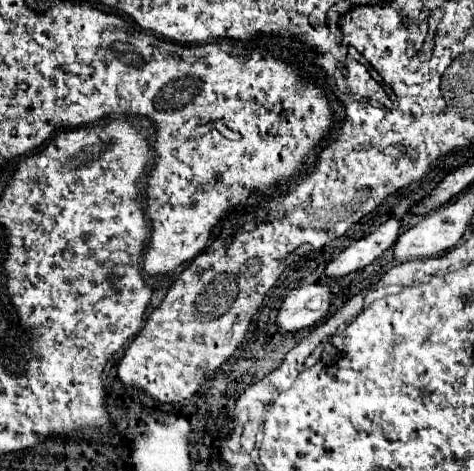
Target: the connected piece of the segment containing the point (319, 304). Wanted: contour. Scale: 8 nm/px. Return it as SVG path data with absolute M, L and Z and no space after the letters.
M324 283L292 289L276 317L280 331L300 331L318 325L330 309L332 289Z

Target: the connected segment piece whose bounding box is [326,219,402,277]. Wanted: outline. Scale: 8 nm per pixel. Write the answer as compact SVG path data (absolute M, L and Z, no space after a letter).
M388 219L374 233L352 243L334 261L330 261L326 267L326 275L328 277L342 277L346 273L352 273L356 269L366 267L368 263L378 259L384 251L388 251L394 245L394 241L400 235L400 227L402 227L402 219Z

